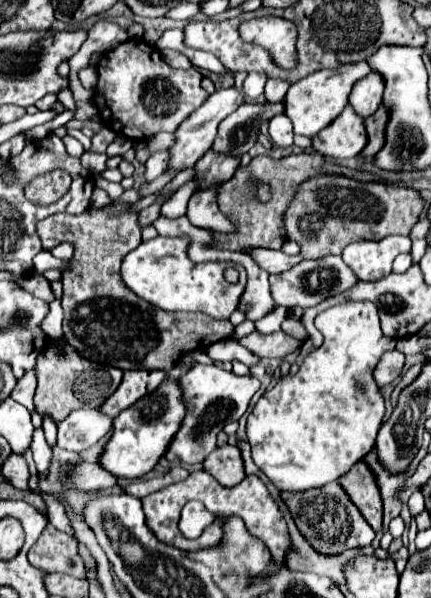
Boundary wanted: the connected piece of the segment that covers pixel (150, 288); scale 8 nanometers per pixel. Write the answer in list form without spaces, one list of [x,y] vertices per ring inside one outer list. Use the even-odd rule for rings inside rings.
[[[155,237],[151,241],[143,241],[137,249],[123,257],[121,279],[123,283],[143,301],[159,307],[163,311],[199,311],[215,319],[229,319],[235,311],[239,295],[245,289],[245,269],[233,263],[199,263],[193,265],[185,253],[187,239],[181,237]],[[227,267],[235,267],[239,271],[239,281],[225,281],[223,273]]]

